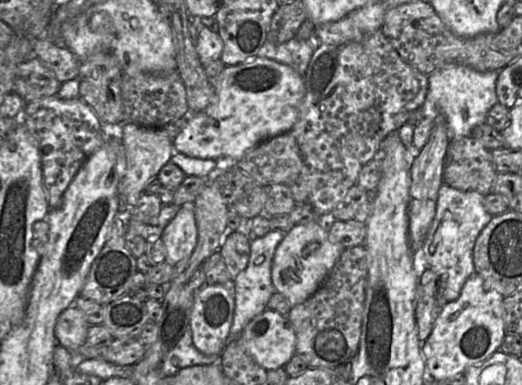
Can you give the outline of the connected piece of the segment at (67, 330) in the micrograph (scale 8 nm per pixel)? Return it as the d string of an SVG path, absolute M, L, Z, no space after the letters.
M75 305L68 307L60 314L56 323L57 343L70 352L76 351L86 343L89 326L82 310Z

